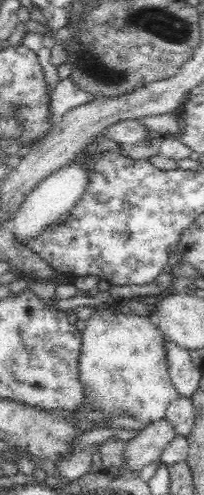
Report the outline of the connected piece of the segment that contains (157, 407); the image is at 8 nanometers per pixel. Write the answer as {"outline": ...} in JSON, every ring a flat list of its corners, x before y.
{"outline":[[94,310,86,320,82,332,81,354,79,354,79,379,83,383,82,404,95,411,129,411,130,416,143,423,153,423,165,418,167,406,178,397,172,383,167,351,166,334,153,324,149,316,137,316,131,312]]}

